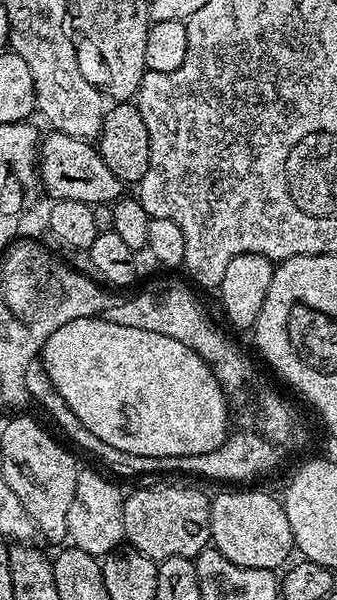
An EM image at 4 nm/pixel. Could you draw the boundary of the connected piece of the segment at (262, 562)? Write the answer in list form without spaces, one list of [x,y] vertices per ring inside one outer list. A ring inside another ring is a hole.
[[[235,487],[232,493],[219,493],[211,497],[211,510],[209,511],[210,544],[229,563],[237,563],[237,567],[253,567],[254,569],[278,570],[278,565],[288,564],[287,556],[295,549],[293,531],[289,527],[289,515],[285,515],[285,507],[278,496],[271,493],[262,493],[255,487]]]

